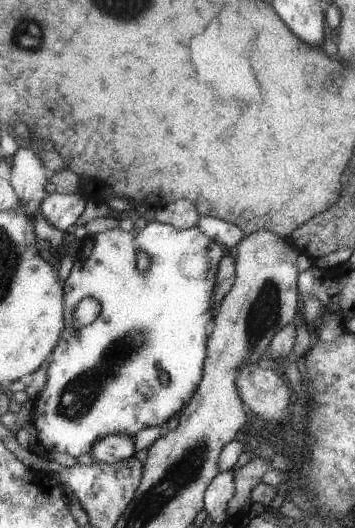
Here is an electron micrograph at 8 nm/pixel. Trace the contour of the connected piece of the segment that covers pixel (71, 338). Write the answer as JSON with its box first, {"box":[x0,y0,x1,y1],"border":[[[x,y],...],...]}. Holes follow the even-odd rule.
{"box":[30,220,223,458],"border":[[[150,220],[144,226],[144,228],[136,229],[132,228],[129,231],[124,231],[117,226],[106,229],[96,233],[95,235],[85,235],[78,246],[76,253],[76,260],[73,263],[73,267],[69,274],[69,277],[65,281],[67,286],[66,300],[66,320],[67,326],[64,327],[63,334],[55,351],[50,356],[50,368],[49,379],[46,383],[46,388],[40,393],[37,400],[33,402],[32,422],[30,422],[30,443],[41,444],[44,448],[50,448],[48,457],[55,458],[56,453],[66,453],[72,456],[79,456],[84,452],[90,453],[92,447],[95,447],[97,440],[103,439],[108,435],[121,434],[129,437],[134,437],[134,434],[144,428],[144,426],[157,425],[158,427],[164,427],[164,422],[174,417],[174,414],[184,406],[184,402],[188,402],[188,398],[191,398],[195,394],[196,387],[200,382],[200,378],[203,378],[202,374],[202,362],[204,362],[207,356],[206,344],[206,324],[212,320],[212,312],[210,312],[210,296],[212,296],[212,286],[215,286],[215,276],[218,274],[218,261],[223,258],[222,248],[216,242],[212,242],[196,225],[193,227],[180,230],[174,228],[172,225],[166,223],[159,223],[158,221]],[[136,250],[142,250],[150,256],[150,264],[152,264],[152,270],[146,270],[146,272],[138,272],[136,266],[134,266],[134,254]],[[85,298],[98,298],[104,302],[104,312],[98,317],[96,322],[83,326],[82,328],[76,328],[74,326],[74,313],[80,301]],[[130,334],[134,344],[136,344],[136,352],[138,354],[128,354],[130,348],[120,344],[124,340],[120,340],[120,336],[126,336]]]}

